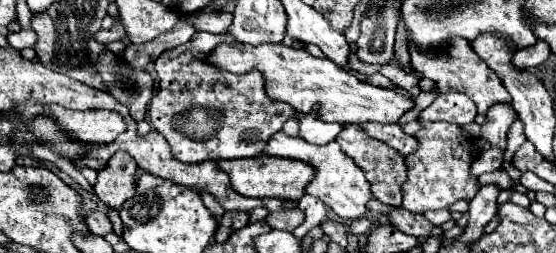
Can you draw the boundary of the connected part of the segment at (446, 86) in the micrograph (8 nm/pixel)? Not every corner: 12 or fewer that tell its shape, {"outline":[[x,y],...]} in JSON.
{"outline":[[464,38],[442,56],[410,46],[412,66],[440,92],[466,94],[478,114],[510,104],[502,80]]}

